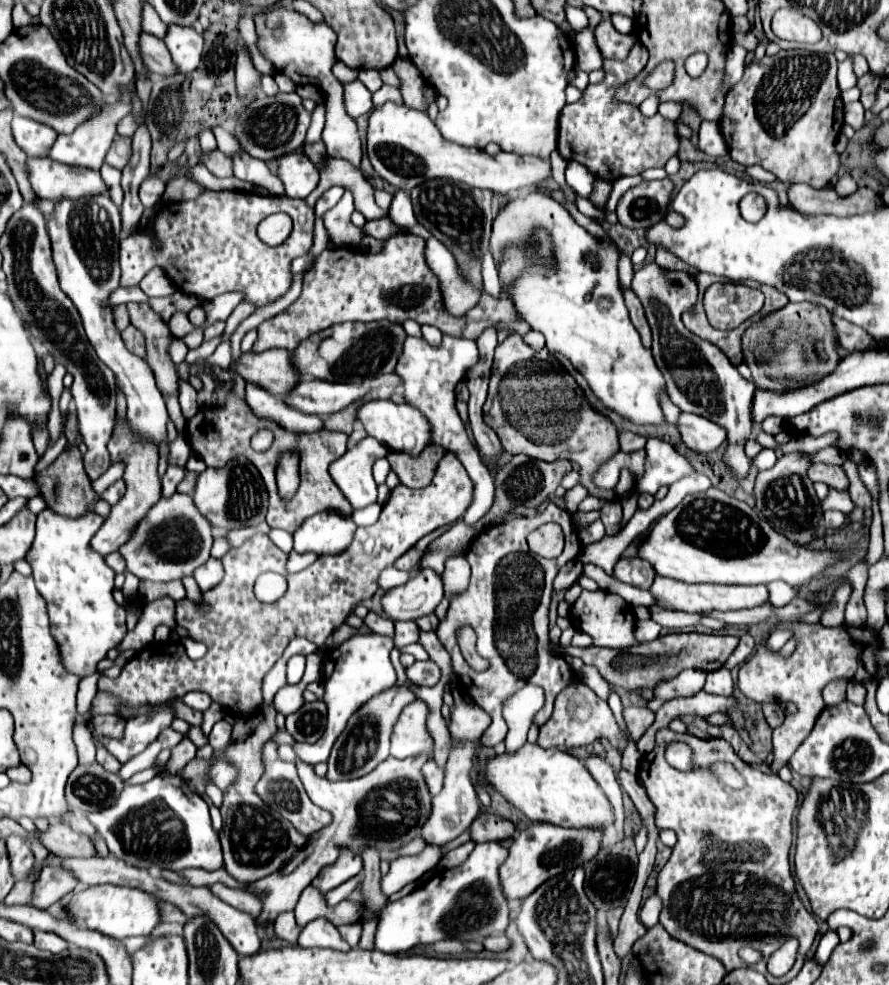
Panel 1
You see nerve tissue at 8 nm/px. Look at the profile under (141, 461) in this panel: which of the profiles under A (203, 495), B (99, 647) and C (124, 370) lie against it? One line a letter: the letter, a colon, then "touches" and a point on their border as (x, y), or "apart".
A: apart
B: touches (91, 539)
C: touches (132, 428)

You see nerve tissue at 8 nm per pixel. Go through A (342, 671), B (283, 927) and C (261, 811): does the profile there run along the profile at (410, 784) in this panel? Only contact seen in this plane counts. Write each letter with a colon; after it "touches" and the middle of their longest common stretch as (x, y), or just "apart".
A: touches (304, 762)
B: touches (281, 915)
C: touches (263, 877)

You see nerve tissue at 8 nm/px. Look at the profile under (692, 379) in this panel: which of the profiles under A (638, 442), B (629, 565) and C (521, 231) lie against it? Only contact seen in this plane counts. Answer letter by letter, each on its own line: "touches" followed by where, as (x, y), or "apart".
A: apart
B: apart
C: touches (659, 370)

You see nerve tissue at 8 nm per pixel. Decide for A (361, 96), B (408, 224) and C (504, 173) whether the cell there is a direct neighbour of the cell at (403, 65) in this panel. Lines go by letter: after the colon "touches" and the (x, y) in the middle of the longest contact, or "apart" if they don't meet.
A: apart
B: apart
C: touches (413, 108)

